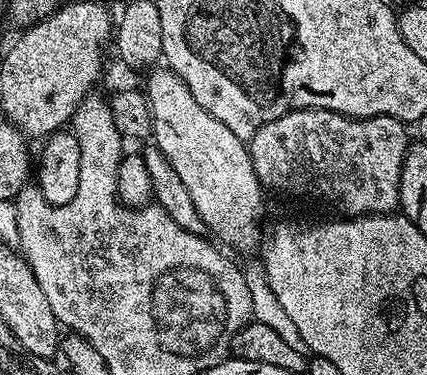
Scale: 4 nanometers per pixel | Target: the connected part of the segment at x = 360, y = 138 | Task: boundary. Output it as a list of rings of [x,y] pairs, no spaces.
[[[306,107],[300,111],[290,111],[277,117],[277,121],[261,125],[249,140],[249,150],[253,169],[268,192],[308,195],[311,199],[320,199],[321,202],[336,207],[339,210],[336,212],[343,217],[386,215],[399,207],[401,169],[409,146],[407,131],[403,122],[388,115],[350,119],[348,115],[329,109]]]

